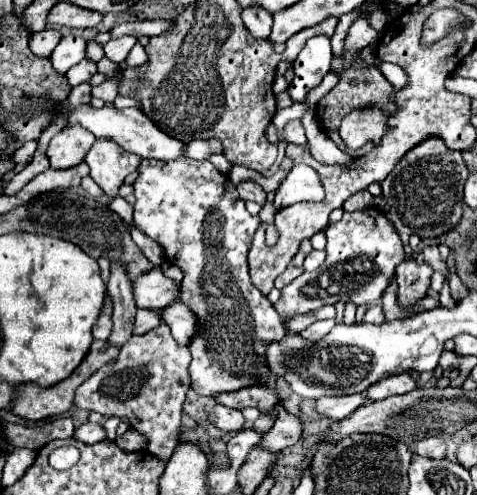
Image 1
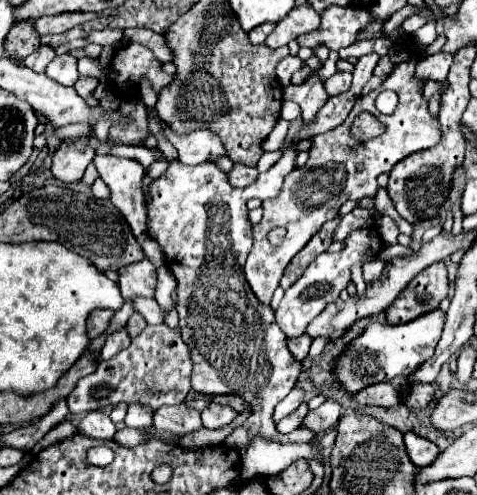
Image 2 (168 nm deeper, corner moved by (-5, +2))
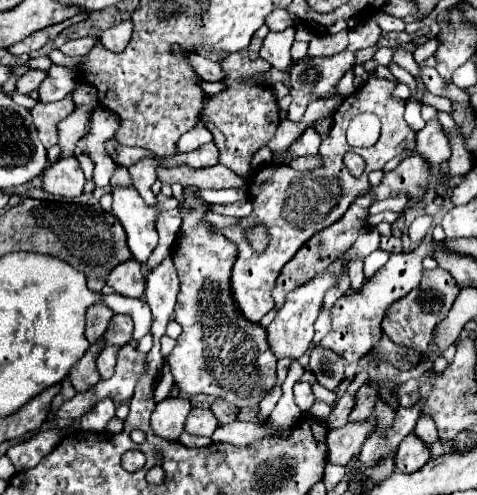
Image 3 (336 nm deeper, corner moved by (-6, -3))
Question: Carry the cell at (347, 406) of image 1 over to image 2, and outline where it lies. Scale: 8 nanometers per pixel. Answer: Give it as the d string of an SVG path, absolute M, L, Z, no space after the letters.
M375 383L373 387L365 387L365 391L359 391L355 395L355 403L395 407L399 405L399 389L393 387L393 383Z

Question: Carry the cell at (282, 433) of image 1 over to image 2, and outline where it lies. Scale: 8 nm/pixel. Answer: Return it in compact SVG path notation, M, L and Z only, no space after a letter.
M327 399L319 409L309 411L303 425L307 425L311 431L315 431L319 435L319 433L333 429L337 425L339 417L341 417L341 405L335 399Z

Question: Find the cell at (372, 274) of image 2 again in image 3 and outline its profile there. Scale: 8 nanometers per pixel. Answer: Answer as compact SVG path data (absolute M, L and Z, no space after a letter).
M382 250L372 252L370 256L364 258L364 276L370 278L370 276L372 276L378 268L382 268L386 262L388 262L388 252L382 252Z

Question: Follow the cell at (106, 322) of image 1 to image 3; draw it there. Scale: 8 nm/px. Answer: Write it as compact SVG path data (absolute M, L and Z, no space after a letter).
M94 304L86 312L86 338L90 344L94 344L108 328L114 312L104 304Z

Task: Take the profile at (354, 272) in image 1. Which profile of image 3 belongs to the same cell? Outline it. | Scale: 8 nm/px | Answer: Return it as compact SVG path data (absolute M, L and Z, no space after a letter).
M342 264L340 268L328 268L326 272L318 274L316 278L312 278L310 282L294 288L292 292L288 292L284 306L278 310L276 318L270 322L268 326L268 342L276 354L276 358L284 358L284 356L292 356L292 358L300 358L312 344L314 338L314 320L322 308L322 300L326 296L326 292L334 286L338 286L340 276L346 276L348 272L348 264Z

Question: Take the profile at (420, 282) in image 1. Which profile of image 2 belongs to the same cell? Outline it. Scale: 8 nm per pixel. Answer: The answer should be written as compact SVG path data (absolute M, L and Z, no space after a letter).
M433 263L427 267L409 287L393 301L393 305L385 311L389 325L409 323L429 311L435 311L439 303L449 293L449 279L445 263Z

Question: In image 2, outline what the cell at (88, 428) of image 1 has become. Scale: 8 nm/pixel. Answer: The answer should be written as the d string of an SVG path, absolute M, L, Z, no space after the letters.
M89 411L89 413L85 413L81 417L77 429L83 435L95 437L95 439L113 439L113 435L117 431L113 421L109 419L109 415L105 411Z

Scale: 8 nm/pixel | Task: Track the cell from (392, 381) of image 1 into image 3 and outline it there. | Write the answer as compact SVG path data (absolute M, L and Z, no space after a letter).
M422 414L422 416L418 418L418 424L416 424L416 428L414 428L414 434L416 434L420 440L424 440L426 444L438 440L438 432L436 432L436 424L434 424L432 416Z

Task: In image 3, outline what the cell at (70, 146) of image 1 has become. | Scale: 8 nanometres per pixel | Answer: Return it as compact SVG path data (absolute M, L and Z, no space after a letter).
M72 156L72 158L62 158L54 162L44 172L42 188L56 196L80 196L84 190L84 184L86 184L84 172L78 160Z

